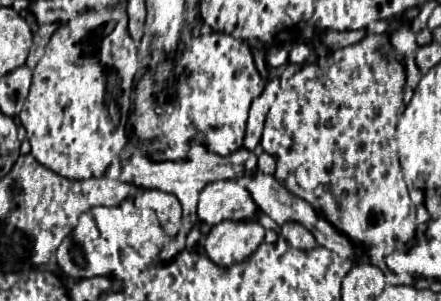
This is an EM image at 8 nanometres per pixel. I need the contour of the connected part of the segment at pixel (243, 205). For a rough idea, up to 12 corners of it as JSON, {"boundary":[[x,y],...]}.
{"boundary":[[216,180],[200,196],[198,216],[250,222],[258,206],[236,180]]}

